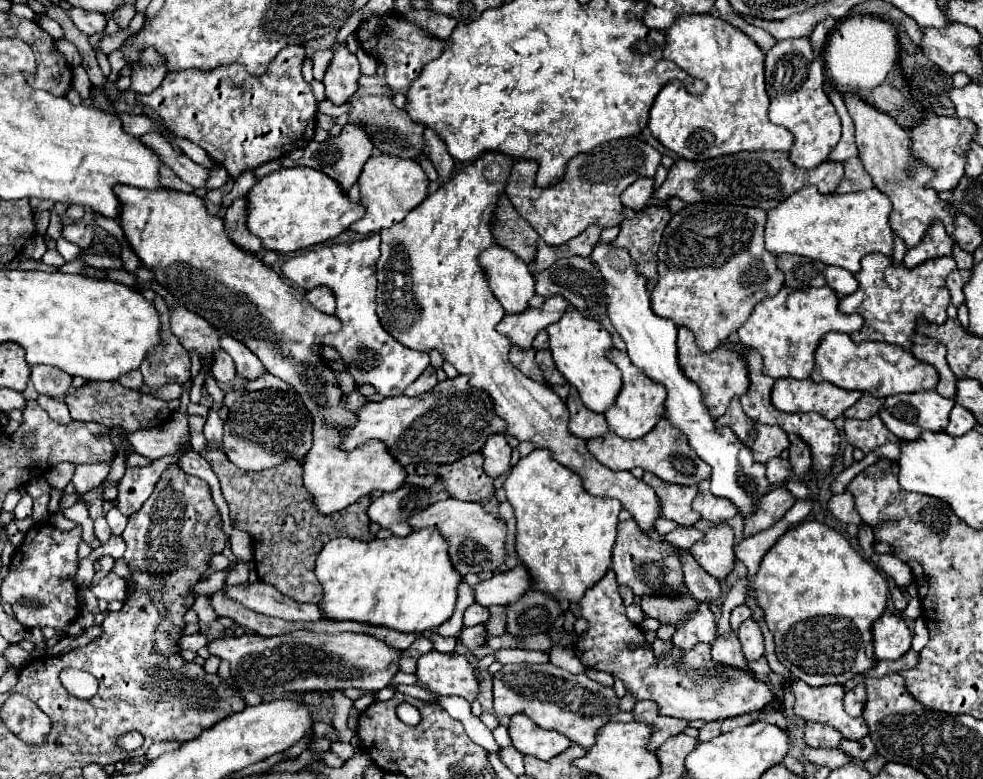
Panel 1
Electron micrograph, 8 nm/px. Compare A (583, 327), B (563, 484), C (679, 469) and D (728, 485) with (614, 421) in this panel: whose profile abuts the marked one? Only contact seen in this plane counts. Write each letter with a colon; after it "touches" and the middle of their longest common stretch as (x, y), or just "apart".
A: touches (620, 375)
B: apart
C: touches (634, 438)
D: touches (650, 379)

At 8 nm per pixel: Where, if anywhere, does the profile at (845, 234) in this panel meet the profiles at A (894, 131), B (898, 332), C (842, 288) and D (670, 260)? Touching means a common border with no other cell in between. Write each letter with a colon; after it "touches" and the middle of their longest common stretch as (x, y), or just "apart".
A: touches (891, 206)
B: touches (868, 254)
C: touches (842, 267)
D: touches (764, 238)

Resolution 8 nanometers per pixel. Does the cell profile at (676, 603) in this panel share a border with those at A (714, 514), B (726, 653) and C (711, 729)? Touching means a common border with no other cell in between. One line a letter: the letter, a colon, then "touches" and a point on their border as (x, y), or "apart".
A: apart
B: apart
C: apart

